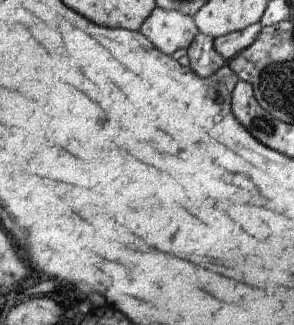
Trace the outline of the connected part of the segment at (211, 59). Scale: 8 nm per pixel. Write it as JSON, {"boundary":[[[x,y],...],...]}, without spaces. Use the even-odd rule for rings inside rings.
{"boundary":[[[198,33],[195,36],[187,48],[187,53],[192,72],[197,73],[202,78],[208,78],[227,63],[224,57],[215,51],[213,38],[205,34]]]}

